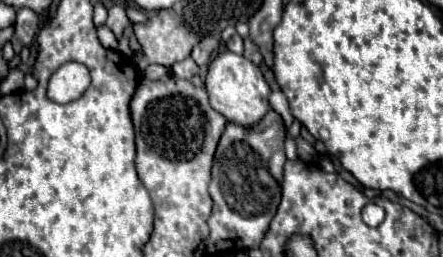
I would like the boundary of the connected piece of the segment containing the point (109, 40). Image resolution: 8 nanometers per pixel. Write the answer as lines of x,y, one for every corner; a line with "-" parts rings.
102,25
97,28
97,34
102,45
108,49
116,50
118,48
119,42
114,36
113,32
106,27
106,25

